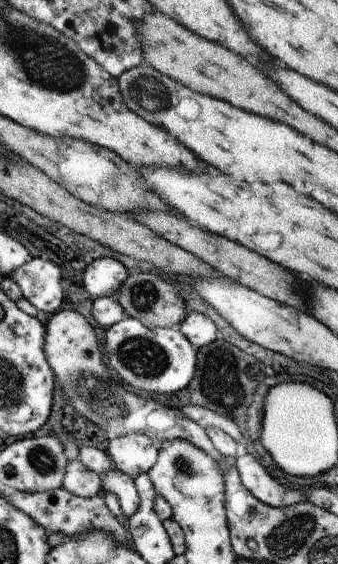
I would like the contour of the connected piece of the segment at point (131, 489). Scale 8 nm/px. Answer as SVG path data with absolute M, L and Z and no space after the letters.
M113 468L100 475L102 489L100 495L110 492L115 495L123 511L124 520L133 516L140 507L137 483L130 476Z

